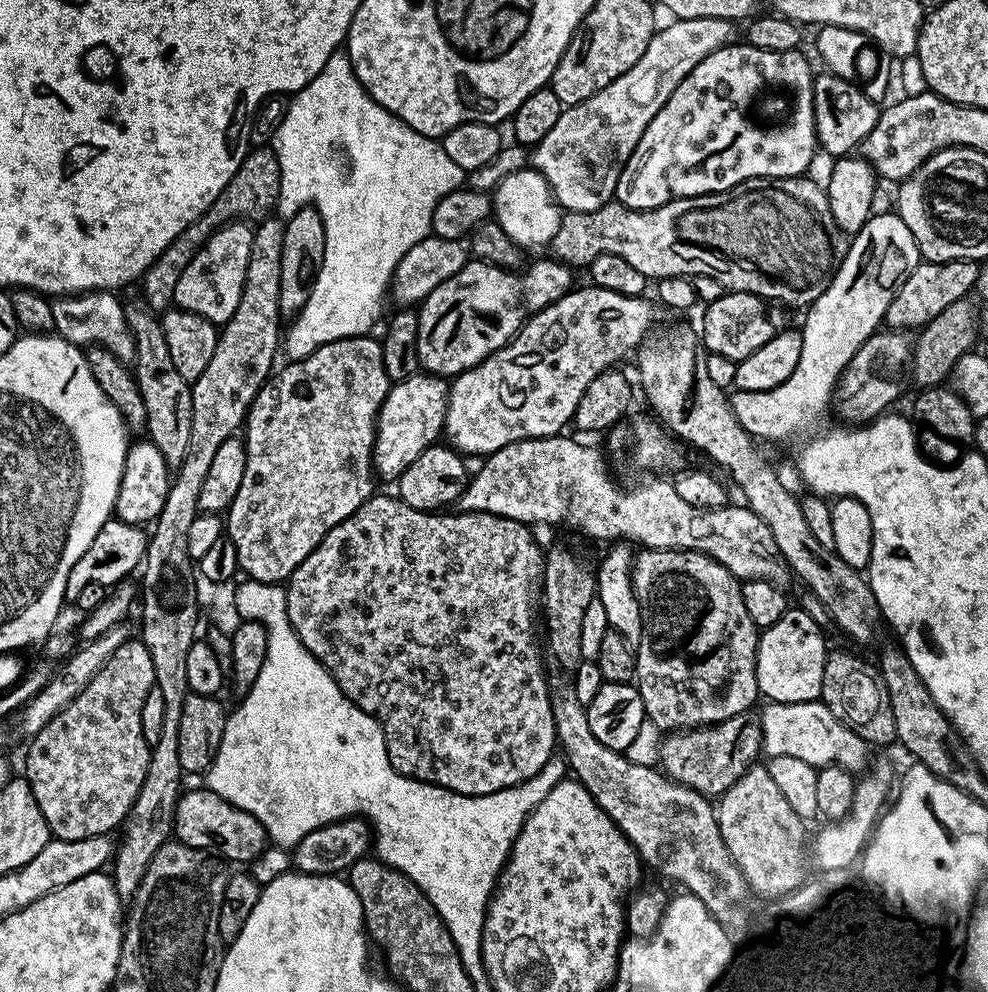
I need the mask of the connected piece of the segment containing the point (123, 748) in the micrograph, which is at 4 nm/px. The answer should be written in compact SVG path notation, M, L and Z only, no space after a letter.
M125 638L122 646L106 658L98 674L90 678L82 694L74 697L54 719L38 730L36 736L31 737L29 744L32 745L24 760L22 776L28 781L34 802L38 802L38 810L42 810L42 818L46 818L48 831L55 839L106 836L113 831L111 828L119 829L123 825L146 778L150 746L142 734L142 705L146 702L146 694L155 686L150 650L146 650L144 641L139 638Z

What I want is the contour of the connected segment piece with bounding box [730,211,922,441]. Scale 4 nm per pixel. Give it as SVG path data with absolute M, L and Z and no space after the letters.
M895 211L887 212L886 214L871 215L867 222L860 228L860 231L851 237L848 253L844 255L844 260L840 264L839 270L834 274L834 278L830 282L830 286L826 286L826 290L814 303L807 309L808 317L804 320L802 331L802 358L798 358L798 366L794 366L794 374L790 374L790 378L786 378L786 382L782 382L776 388L770 389L768 392L755 392L754 390L736 390L731 393L730 403L732 412L738 418L741 426L748 431L753 438L764 440L788 440L791 436L796 436L799 432L808 432L816 424L816 419L823 414L824 411L829 411L830 405L834 400L834 389L836 383L840 381L840 375L844 372L844 367L847 366L854 358L854 354L871 338L873 332L877 331L884 324L884 315L890 306L890 302L894 298L894 294L902 286L904 279L915 270L917 264L921 263L922 257L918 246L914 242L914 234L910 234L910 229L906 227L906 222L902 222L902 218L896 215Z

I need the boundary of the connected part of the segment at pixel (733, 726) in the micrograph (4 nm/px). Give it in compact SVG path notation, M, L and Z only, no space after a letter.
M752 714L726 718L702 728L676 730L665 736L668 737L660 748L658 761L664 775L709 798L719 798L726 790L730 790L730 786L734 786L734 782L746 774L749 766L757 763L762 752L760 722Z

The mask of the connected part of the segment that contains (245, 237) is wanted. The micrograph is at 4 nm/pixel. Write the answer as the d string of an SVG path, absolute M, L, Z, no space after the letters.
M244 222L224 224L190 258L190 266L182 270L178 286L174 286L171 303L175 307L198 314L211 324L223 326L238 310L242 286L246 282L246 262L250 262L253 229Z

